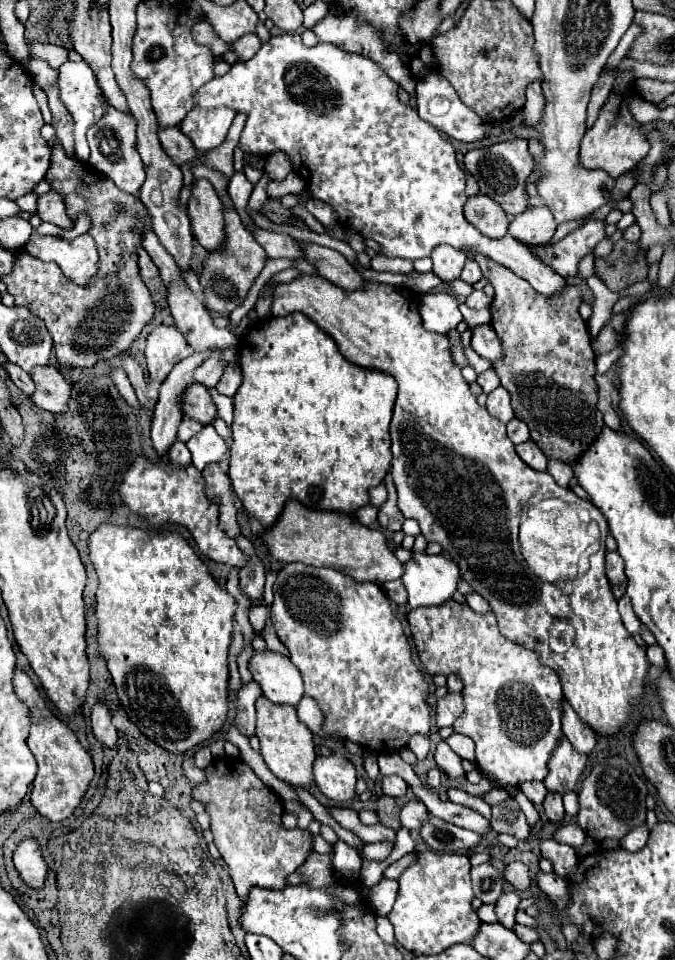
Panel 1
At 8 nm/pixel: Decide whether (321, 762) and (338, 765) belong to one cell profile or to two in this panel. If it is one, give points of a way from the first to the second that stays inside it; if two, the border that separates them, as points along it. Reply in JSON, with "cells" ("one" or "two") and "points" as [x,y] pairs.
{"cells":"one","points":[[330,762]]}

